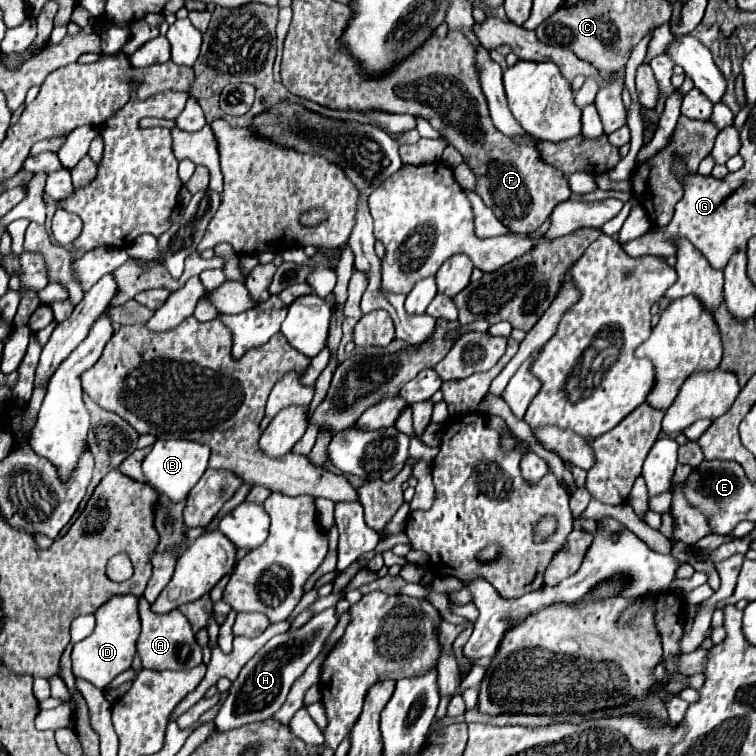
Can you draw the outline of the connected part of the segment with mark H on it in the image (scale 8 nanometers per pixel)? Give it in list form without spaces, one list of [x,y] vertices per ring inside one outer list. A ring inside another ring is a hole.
[[[334,607],[314,615],[304,627],[300,627],[298,631],[292,633],[284,633],[284,635],[276,635],[272,641],[268,641],[244,667],[242,673],[238,675],[238,679],[232,683],[230,695],[226,699],[226,703],[222,705],[222,709],[216,715],[216,731],[230,731],[236,727],[242,727],[246,723],[254,723],[254,721],[264,721],[268,717],[272,717],[282,703],[286,701],[286,695],[292,687],[292,683],[306,671],[306,667],[318,657],[318,653],[322,651],[322,645],[326,641],[326,637],[330,635],[330,631],[336,625],[336,617],[334,617]]]

